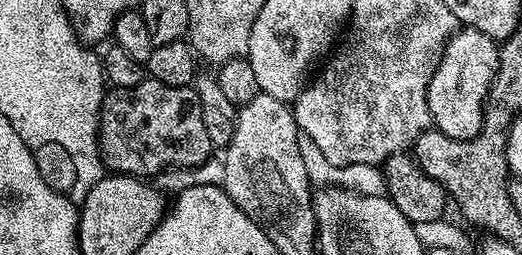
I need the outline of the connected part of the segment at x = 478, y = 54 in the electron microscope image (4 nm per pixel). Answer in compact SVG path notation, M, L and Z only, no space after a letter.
M471 26L456 29L445 44L441 60L427 85L427 103L432 127L453 140L469 140L476 134L483 126L483 104L487 101L487 93L493 84L498 63L499 46L496 39L485 36L485 32L477 32Z

